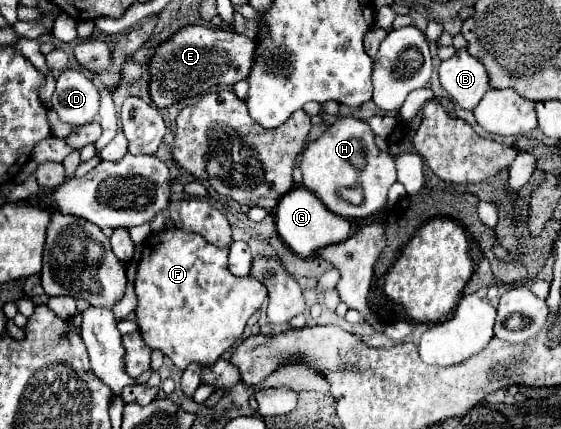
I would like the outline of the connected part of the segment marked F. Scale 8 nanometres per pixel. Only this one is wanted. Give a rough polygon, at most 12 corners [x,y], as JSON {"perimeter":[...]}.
{"perimeter":[[144,240],[134,314],[180,370],[218,360],[266,298],[228,248]]}

